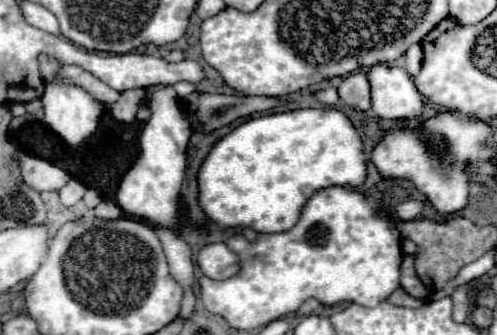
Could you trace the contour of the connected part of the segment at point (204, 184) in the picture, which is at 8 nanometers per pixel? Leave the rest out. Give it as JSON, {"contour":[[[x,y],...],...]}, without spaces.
{"contour":[[[303,108],[251,118],[219,140],[199,170],[199,204],[223,228],[249,226],[255,232],[285,232],[299,220],[307,198],[329,186],[357,188],[367,178],[367,156],[359,130],[339,108]]]}

